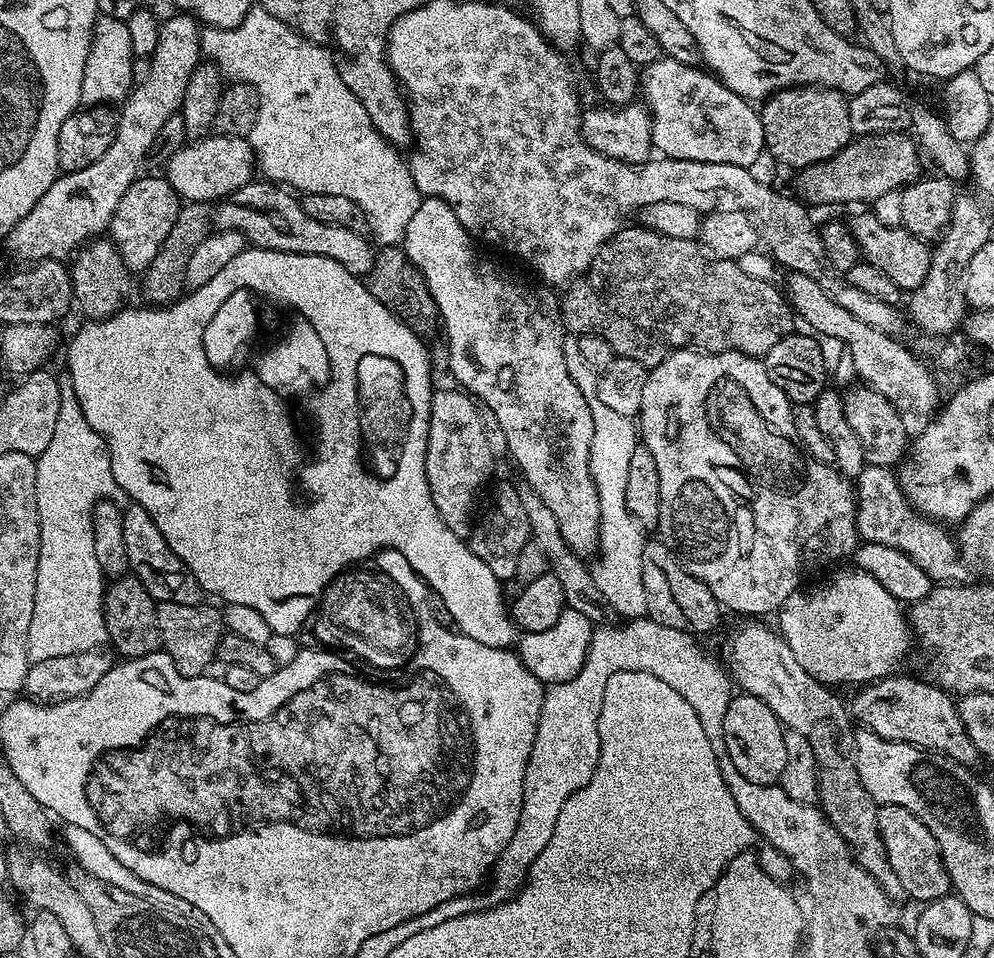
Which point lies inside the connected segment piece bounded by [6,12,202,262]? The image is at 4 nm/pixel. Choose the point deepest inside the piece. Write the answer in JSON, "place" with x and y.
{"place":[79,205]}

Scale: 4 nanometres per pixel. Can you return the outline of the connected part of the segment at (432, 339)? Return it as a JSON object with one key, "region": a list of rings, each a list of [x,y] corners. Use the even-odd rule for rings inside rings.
{"region":[[[384,246],[376,252],[368,289],[370,294],[374,294],[374,298],[378,298],[378,302],[382,302],[382,306],[386,306],[395,316],[399,316],[427,341],[428,359],[431,360],[433,369],[447,369],[450,350],[444,335],[440,311],[430,294],[428,283],[424,281],[424,276],[410,262],[403,247]]]}

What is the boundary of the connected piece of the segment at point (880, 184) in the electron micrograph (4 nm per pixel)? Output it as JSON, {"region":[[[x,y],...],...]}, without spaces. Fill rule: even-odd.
{"region":[[[886,132],[883,136],[861,136],[853,139],[838,155],[831,156],[829,160],[799,169],[799,195],[809,205],[852,204],[855,200],[873,202],[882,194],[895,192],[904,185],[911,184],[921,175],[919,155],[921,153],[916,140],[908,134]]]}

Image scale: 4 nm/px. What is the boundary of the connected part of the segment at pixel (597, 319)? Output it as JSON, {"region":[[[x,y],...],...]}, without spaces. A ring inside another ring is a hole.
{"region":[[[625,226],[605,242],[600,247],[595,257],[588,266],[587,272],[583,276],[577,276],[571,284],[567,285],[564,301],[559,301],[558,312],[562,317],[562,324],[569,333],[583,334],[585,332],[595,332],[596,335],[606,338],[610,346],[616,352],[617,356],[634,358],[634,362],[642,362],[646,369],[654,369],[661,364],[666,357],[679,348],[694,348],[706,352],[742,352],[746,356],[763,358],[767,352],[782,338],[790,335],[794,328],[794,313],[792,305],[788,303],[785,293],[780,292],[775,287],[775,283],[763,280],[762,278],[750,278],[750,274],[744,273],[739,263],[734,260],[718,260],[702,251],[701,245],[695,239],[683,240],[682,238],[672,238],[670,236],[661,236],[653,229],[643,226]]]}

